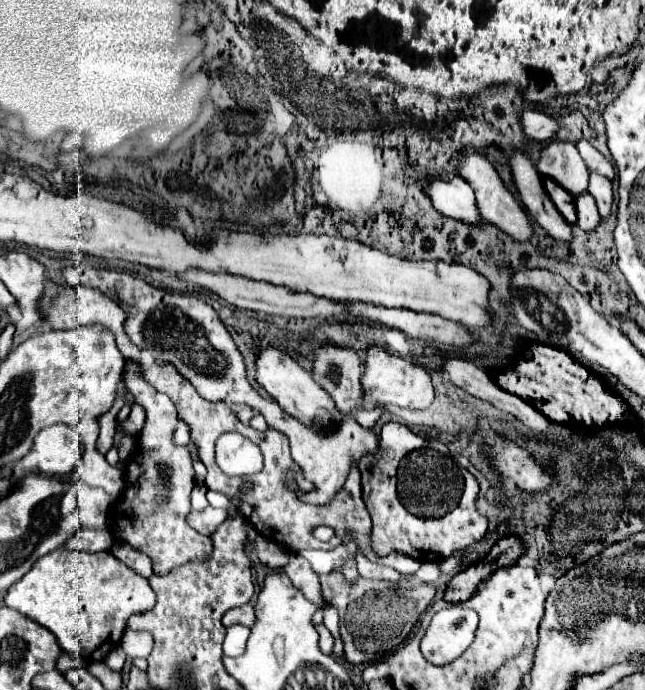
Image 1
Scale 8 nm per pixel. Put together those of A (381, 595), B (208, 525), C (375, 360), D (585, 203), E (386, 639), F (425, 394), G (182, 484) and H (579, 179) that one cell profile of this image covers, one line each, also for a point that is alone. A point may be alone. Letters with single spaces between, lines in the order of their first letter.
A E
B
C F
D
G
H

